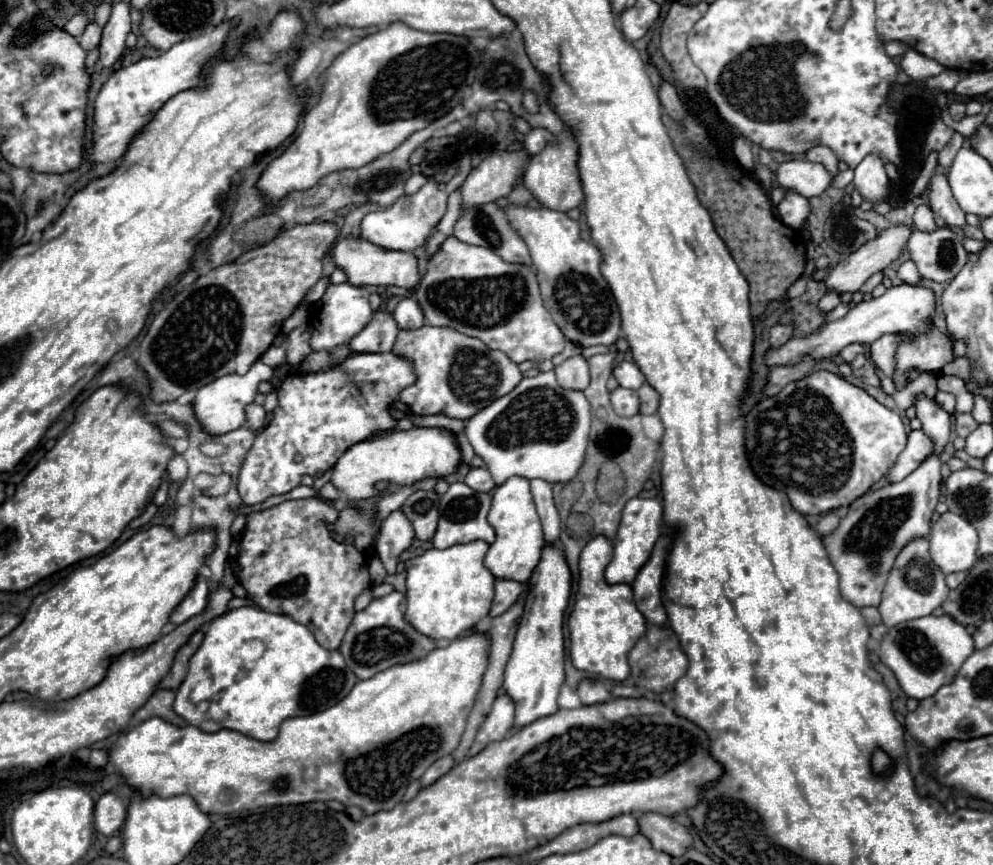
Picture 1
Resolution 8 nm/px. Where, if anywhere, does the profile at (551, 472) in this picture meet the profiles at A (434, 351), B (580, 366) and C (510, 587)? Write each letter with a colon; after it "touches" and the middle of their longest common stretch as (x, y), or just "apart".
A: touches (495, 400)
B: touches (561, 386)
C: apart

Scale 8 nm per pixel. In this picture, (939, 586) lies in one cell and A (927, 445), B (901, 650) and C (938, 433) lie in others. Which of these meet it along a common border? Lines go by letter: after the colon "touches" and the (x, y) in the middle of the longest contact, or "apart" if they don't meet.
A: apart
B: touches (909, 620)
C: touches (894, 563)

